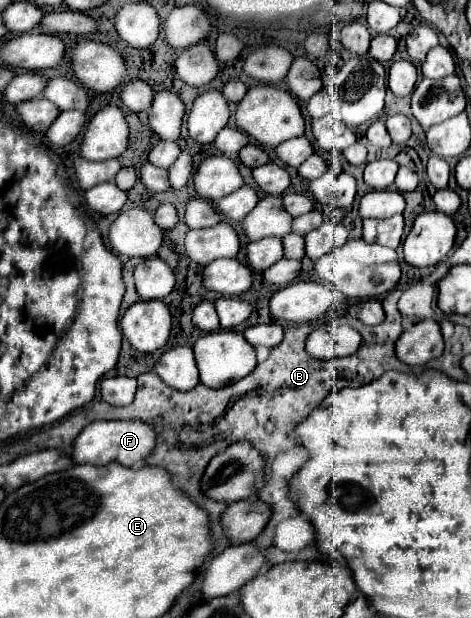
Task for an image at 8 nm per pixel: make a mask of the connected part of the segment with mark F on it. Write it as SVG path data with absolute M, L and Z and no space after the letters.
M97 421L87 425L79 433L79 437L73 443L71 457L79 463L91 463L91 465L107 465L111 461L117 461L125 467L133 467L135 463L145 461L151 451L155 449L155 429L153 425L147 425L145 421Z

